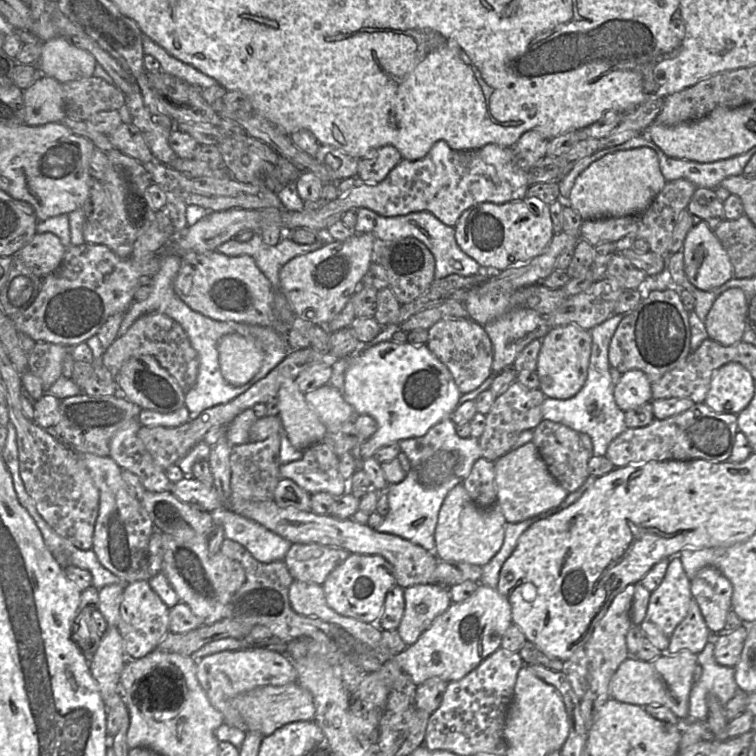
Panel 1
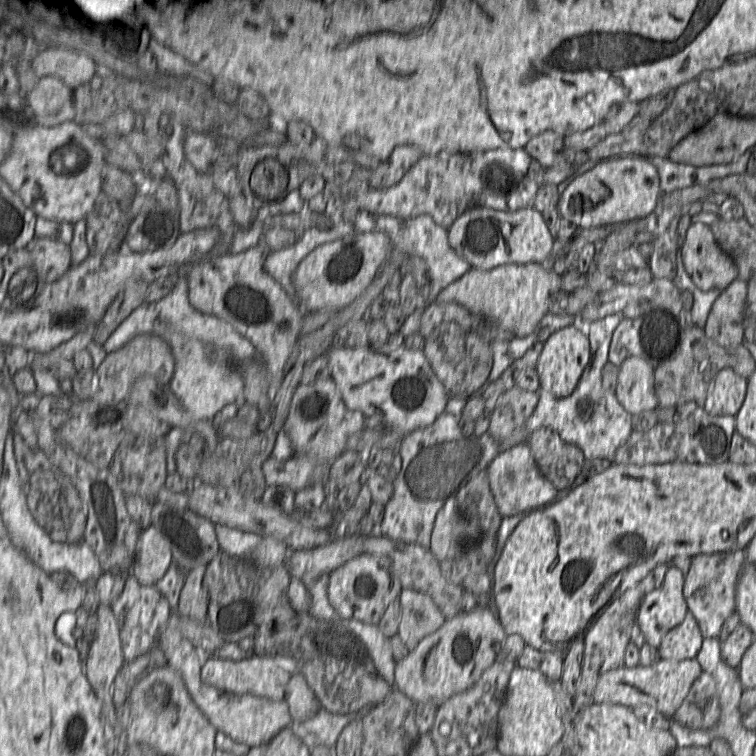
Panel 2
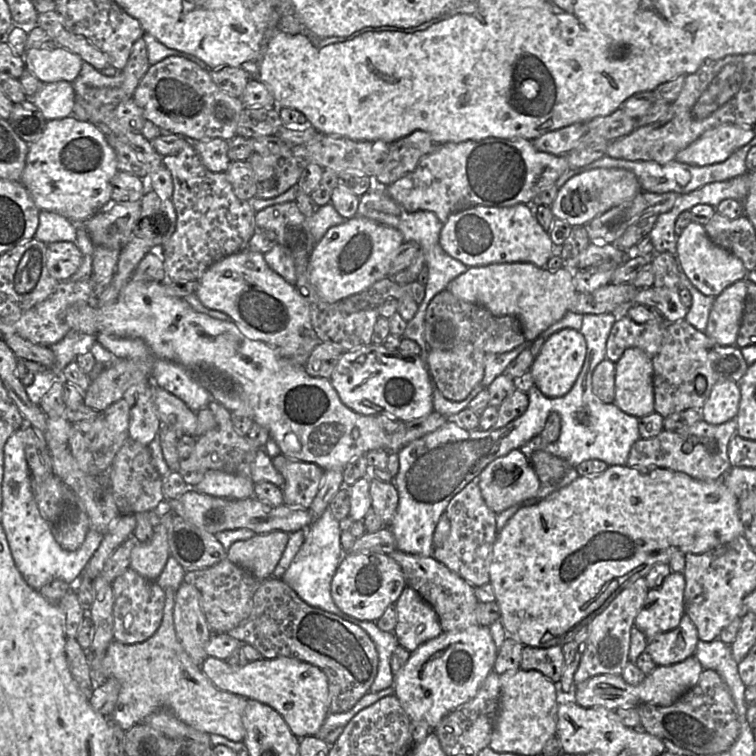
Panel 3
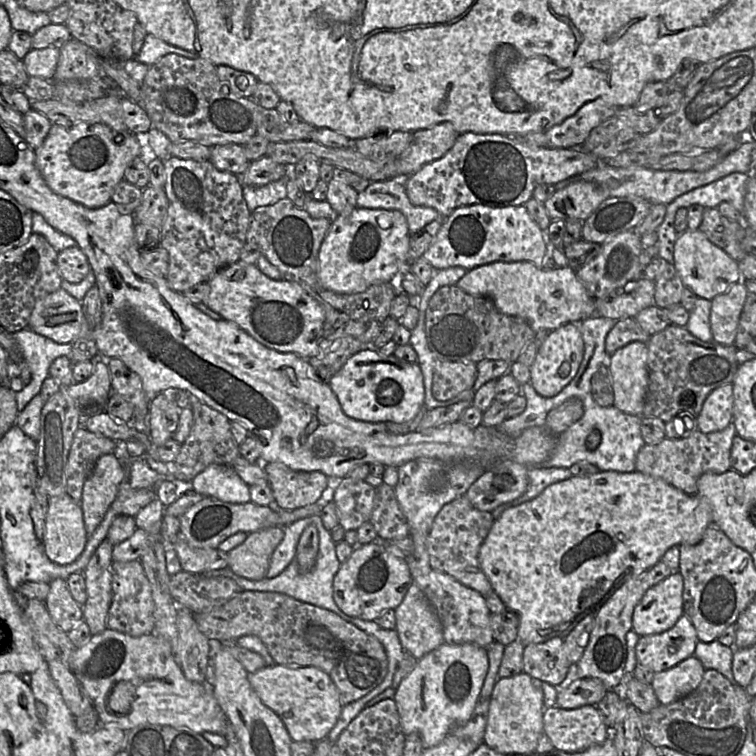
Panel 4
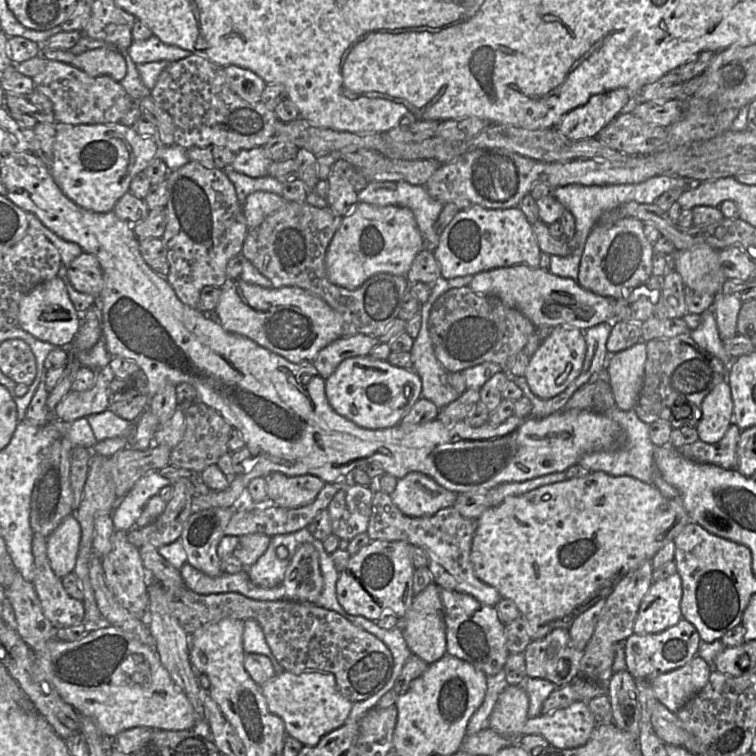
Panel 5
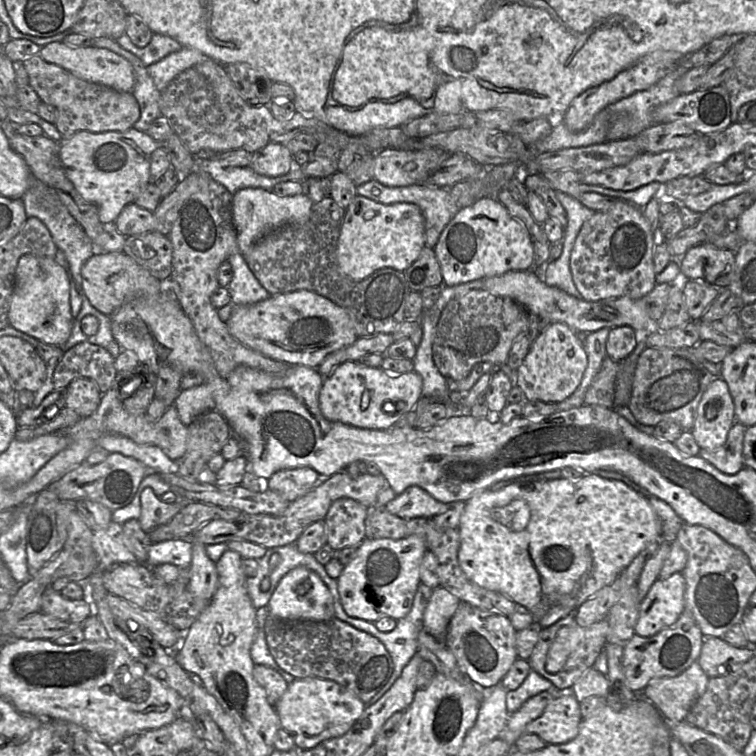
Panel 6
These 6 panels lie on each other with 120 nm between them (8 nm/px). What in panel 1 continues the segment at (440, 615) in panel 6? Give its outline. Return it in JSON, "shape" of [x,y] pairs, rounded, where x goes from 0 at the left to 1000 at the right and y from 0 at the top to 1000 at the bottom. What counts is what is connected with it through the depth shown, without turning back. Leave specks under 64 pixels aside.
{"shape":[[[579,771],[538,776],[534,779],[534,794],[536,806],[525,836],[538,854],[548,852],[557,839],[570,828],[574,819],[587,811],[598,798],[594,778]]]}

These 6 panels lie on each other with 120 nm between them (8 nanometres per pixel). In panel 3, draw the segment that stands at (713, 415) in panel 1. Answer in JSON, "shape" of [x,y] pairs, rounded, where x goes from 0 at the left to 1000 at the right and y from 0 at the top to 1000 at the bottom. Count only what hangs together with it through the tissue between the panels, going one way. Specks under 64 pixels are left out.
{"shape":[[[926,554],[915,563],[896,571],[876,569],[860,581],[844,581],[835,591],[828,615],[836,619],[880,619],[902,624],[927,636],[951,635],[967,618],[963,589],[974,574],[974,554],[956,561],[942,562]]]}

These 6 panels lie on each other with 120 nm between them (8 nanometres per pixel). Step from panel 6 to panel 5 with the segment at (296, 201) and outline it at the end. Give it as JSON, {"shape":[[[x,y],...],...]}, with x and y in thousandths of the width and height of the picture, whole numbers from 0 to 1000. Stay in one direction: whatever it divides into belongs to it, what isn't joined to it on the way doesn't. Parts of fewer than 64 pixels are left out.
{"shape":[[[339,253],[329,257],[320,271],[328,303],[343,299],[353,286],[378,269],[372,258],[358,254]]]}

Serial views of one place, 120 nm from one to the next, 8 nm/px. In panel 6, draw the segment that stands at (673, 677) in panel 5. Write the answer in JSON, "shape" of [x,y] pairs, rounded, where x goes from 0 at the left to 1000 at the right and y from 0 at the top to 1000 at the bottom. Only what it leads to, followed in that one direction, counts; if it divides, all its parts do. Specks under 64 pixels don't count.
{"shape":[[[922,874],[892,896],[861,899],[847,922],[858,926],[882,955],[906,954],[919,929],[931,918],[938,897]]]}

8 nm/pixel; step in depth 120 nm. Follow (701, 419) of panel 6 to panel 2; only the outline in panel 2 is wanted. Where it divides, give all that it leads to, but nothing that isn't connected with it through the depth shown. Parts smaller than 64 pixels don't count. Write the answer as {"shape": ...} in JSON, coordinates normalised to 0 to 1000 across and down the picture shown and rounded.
{"shape":[[[955,489],[942,503],[930,541],[943,550],[974,550],[988,524],[989,505],[968,489]]]}

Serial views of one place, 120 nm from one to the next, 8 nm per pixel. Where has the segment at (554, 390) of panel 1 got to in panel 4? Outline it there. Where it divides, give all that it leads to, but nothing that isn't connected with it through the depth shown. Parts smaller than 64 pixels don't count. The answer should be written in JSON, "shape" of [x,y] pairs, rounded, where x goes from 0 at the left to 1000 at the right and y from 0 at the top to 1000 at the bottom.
{"shape":[[[746,429],[728,439],[712,459],[709,474],[701,484],[701,504],[708,517],[718,525],[731,525],[742,519],[762,497],[772,472],[772,451],[766,429]]]}

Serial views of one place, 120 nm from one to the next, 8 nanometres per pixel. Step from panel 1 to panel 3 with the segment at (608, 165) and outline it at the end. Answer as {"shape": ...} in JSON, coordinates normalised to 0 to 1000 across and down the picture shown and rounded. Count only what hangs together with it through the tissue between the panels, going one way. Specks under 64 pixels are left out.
{"shape":[[[790,222],[771,226],[750,238],[738,249],[728,276],[733,288],[747,291],[757,300],[772,299],[787,287],[836,263],[847,254],[849,250],[836,228],[820,222]]]}

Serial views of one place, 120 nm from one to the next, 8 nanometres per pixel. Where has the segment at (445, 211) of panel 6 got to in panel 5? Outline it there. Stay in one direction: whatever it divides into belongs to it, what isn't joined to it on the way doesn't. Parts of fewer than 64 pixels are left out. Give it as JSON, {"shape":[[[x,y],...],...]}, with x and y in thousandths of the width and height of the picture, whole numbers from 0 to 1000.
{"shape":[[[489,239],[472,255],[472,263],[497,272],[541,275],[560,315],[573,300],[586,275],[586,270],[570,261],[558,245],[536,239]]]}

